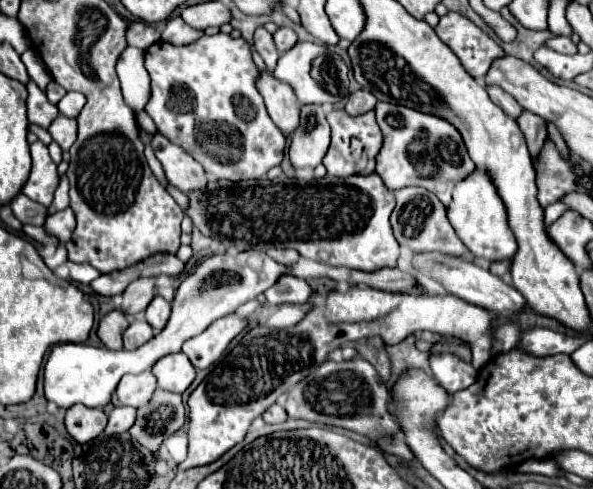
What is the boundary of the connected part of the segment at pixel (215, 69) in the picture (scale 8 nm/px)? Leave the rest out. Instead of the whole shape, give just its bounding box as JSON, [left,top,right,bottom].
[146,33,286,179]

